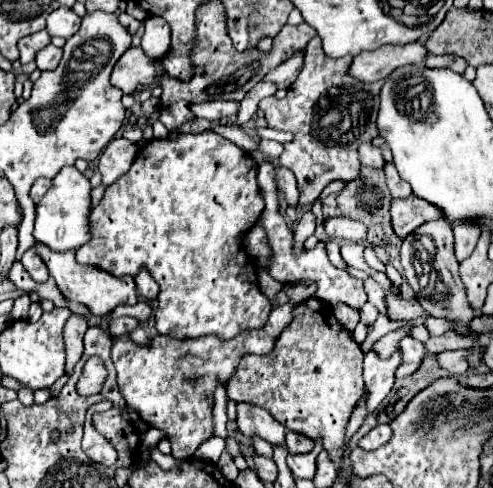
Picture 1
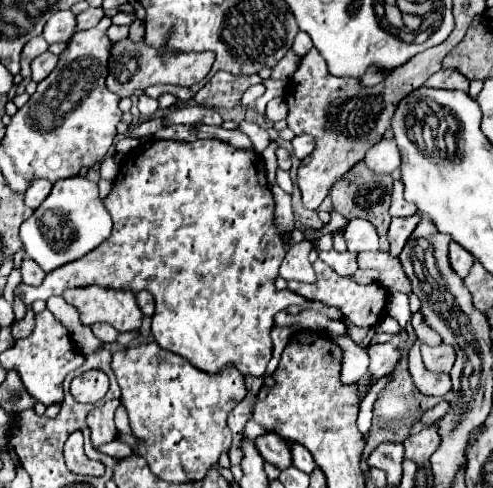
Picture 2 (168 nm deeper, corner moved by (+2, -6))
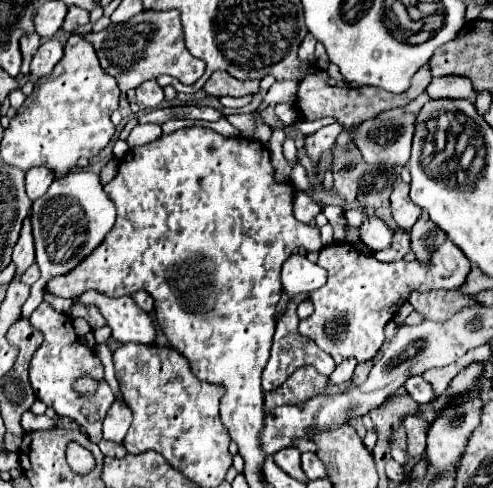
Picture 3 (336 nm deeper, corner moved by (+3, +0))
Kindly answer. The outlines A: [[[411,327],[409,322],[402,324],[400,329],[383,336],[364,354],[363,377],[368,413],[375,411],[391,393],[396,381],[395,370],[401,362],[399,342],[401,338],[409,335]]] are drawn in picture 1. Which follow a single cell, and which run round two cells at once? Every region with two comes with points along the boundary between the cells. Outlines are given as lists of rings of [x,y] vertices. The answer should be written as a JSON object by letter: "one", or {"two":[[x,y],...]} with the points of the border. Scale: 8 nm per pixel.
{"A":{"two":[[372,348],[383,359],[391,355],[397,348]]}}

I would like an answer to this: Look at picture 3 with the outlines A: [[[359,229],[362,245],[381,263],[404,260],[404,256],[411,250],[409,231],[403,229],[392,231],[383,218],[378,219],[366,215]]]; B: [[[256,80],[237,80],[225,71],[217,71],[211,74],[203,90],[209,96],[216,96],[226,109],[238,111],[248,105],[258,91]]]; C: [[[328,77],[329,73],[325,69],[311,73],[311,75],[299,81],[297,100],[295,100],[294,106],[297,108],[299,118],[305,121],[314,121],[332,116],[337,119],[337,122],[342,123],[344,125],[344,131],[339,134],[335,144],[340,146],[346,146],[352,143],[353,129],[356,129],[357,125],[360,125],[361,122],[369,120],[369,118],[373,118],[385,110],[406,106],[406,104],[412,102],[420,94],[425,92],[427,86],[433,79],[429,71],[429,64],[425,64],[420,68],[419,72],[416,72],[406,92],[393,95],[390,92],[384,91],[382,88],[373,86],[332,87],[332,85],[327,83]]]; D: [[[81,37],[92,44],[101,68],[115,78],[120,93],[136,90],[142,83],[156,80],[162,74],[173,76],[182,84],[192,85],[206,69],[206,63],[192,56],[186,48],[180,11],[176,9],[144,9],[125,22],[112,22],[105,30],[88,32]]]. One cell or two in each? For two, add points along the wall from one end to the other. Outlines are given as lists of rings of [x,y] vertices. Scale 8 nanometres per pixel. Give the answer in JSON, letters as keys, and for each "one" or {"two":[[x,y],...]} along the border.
{"A":{"two":[[395,231],[388,247],[370,251]]},"B":{"two":[[253,95],[226,95],[219,98]]},"C":"one","D":"one"}

